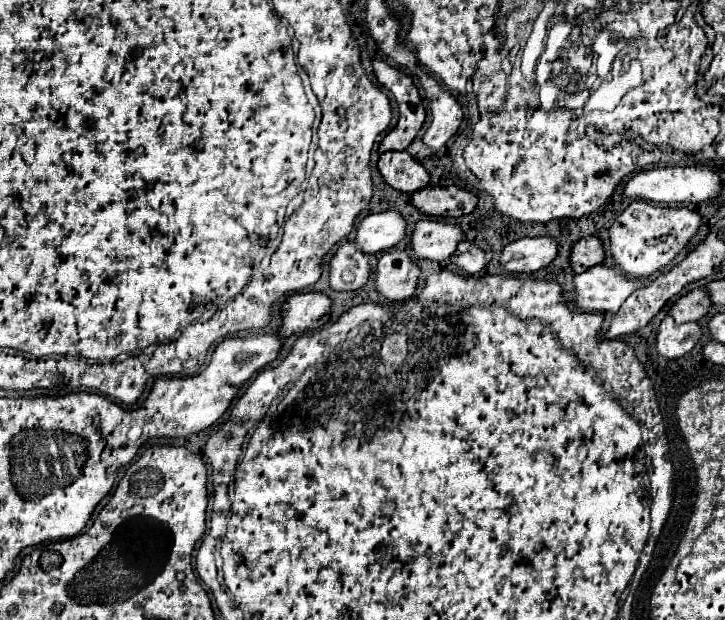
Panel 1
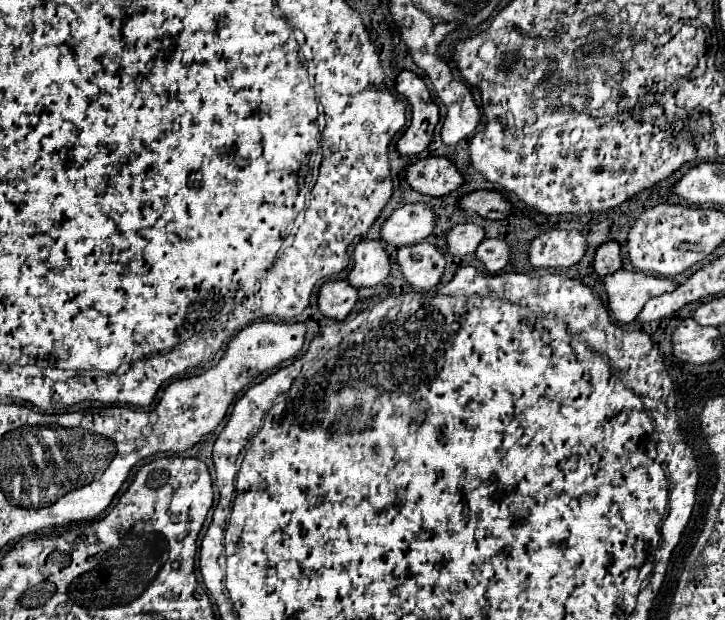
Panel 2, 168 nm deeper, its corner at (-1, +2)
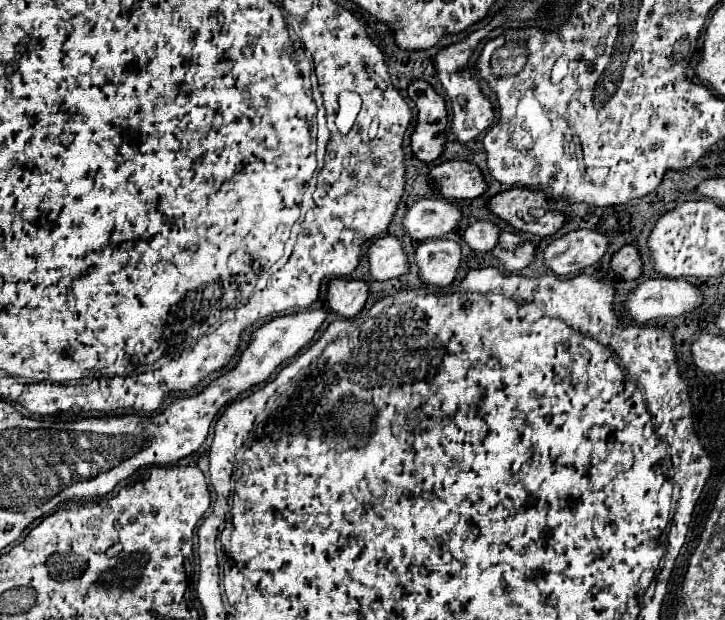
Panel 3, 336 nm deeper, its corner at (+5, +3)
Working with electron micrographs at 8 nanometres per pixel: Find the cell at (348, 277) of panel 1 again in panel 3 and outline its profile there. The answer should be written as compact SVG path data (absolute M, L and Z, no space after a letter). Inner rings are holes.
M390 235L370 243L368 261L370 261L370 275L376 281L402 277L410 271L408 255L406 249L402 247L402 241Z

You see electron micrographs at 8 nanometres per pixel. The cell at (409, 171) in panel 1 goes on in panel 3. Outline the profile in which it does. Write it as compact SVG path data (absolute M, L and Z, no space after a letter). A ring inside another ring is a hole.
M446 161L434 167L430 181L446 199L476 199L488 189L482 171L468 161Z

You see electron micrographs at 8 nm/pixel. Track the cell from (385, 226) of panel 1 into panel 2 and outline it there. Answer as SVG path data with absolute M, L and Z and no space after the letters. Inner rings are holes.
M406 204L394 210L380 226L380 240L390 246L410 246L434 230L434 212L422 204Z

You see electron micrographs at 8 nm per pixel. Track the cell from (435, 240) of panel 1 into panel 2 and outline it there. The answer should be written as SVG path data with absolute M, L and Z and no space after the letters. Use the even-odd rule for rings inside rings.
M456 224L446 232L448 254L454 258L462 258L466 254L474 254L476 246L484 240L484 230L476 224Z

